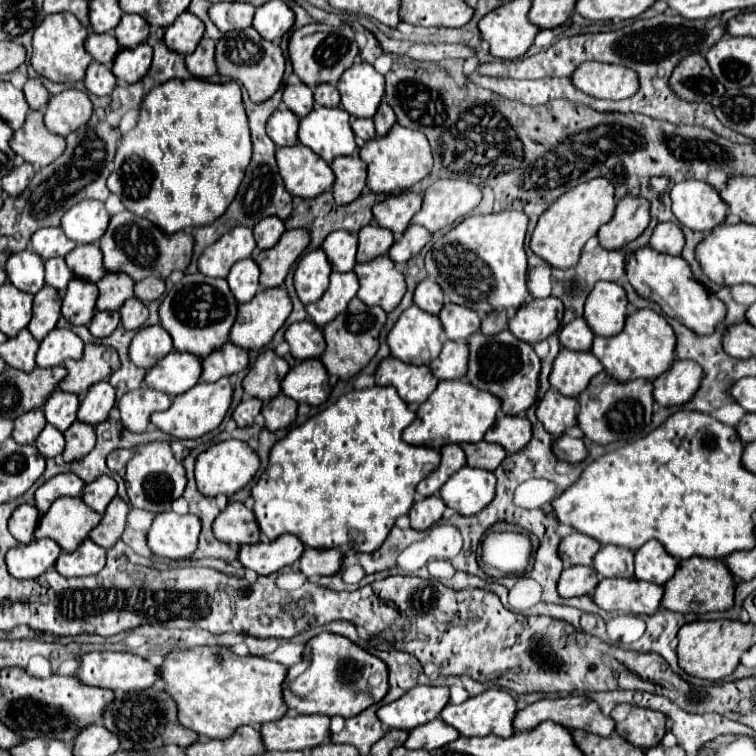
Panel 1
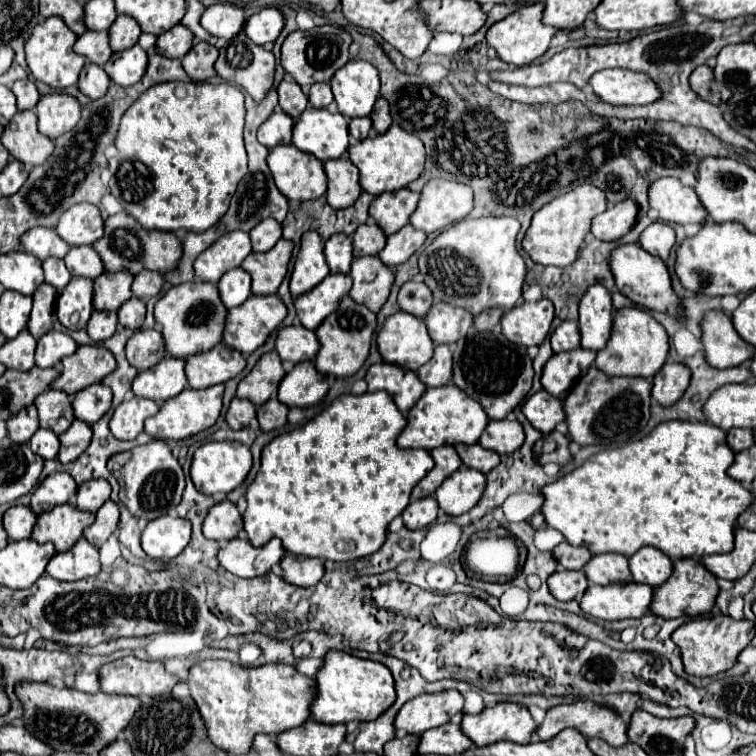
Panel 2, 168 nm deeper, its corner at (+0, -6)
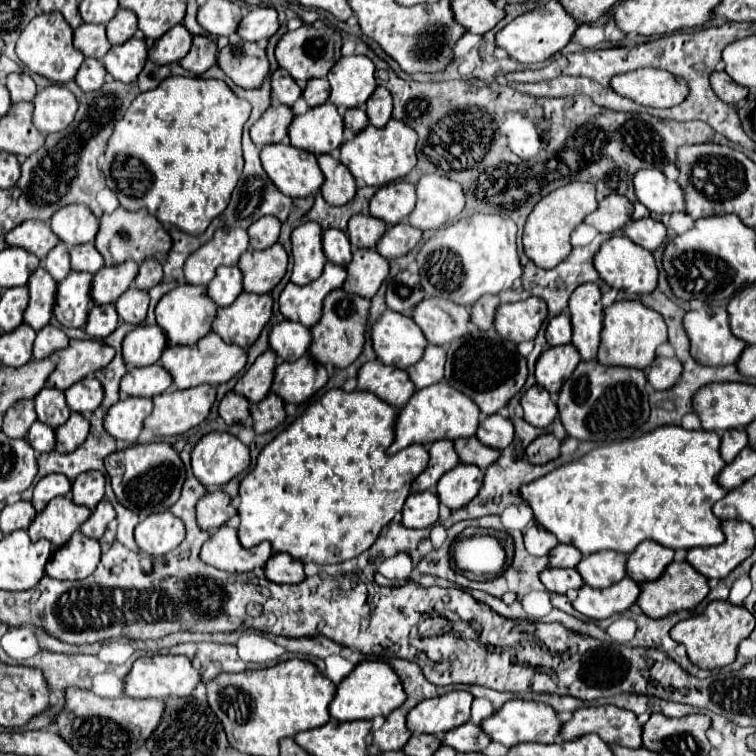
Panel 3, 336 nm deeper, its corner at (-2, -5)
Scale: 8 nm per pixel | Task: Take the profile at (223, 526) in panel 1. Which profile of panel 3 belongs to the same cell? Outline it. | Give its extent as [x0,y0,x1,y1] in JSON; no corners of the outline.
[198,492,236,532]

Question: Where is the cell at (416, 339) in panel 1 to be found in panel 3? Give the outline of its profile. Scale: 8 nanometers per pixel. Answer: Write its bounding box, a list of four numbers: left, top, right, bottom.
[372,310,428,368]

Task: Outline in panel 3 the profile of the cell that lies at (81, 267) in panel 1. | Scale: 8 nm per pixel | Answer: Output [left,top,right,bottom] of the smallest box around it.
[70,242,104,274]

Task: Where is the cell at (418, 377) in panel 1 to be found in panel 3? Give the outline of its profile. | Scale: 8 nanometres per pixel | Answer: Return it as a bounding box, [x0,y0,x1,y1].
[358,360,416,410]

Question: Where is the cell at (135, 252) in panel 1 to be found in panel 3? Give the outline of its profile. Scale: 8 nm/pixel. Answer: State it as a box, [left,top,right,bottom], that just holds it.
[94,206,172,266]

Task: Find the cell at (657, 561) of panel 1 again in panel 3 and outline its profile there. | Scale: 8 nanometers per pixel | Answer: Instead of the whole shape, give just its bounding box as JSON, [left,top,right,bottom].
[628,540,674,582]

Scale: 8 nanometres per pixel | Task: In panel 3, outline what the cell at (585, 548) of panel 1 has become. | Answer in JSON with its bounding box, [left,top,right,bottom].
[550,544,582,568]

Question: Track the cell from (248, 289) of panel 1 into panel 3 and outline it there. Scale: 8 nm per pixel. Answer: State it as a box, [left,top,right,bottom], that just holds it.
[208,266,244,306]

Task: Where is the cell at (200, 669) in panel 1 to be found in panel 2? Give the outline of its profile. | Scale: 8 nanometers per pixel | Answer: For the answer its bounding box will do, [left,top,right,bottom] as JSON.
[188,659,316,755]

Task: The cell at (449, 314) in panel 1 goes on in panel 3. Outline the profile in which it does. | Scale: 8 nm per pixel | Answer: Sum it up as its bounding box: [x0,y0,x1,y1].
[412,298,470,346]

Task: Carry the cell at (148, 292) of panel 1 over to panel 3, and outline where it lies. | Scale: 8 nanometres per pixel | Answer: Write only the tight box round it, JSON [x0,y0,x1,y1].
[134,260,162,290]

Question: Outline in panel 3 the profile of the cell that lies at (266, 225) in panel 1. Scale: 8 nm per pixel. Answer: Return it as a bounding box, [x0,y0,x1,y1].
[248,216,280,250]

